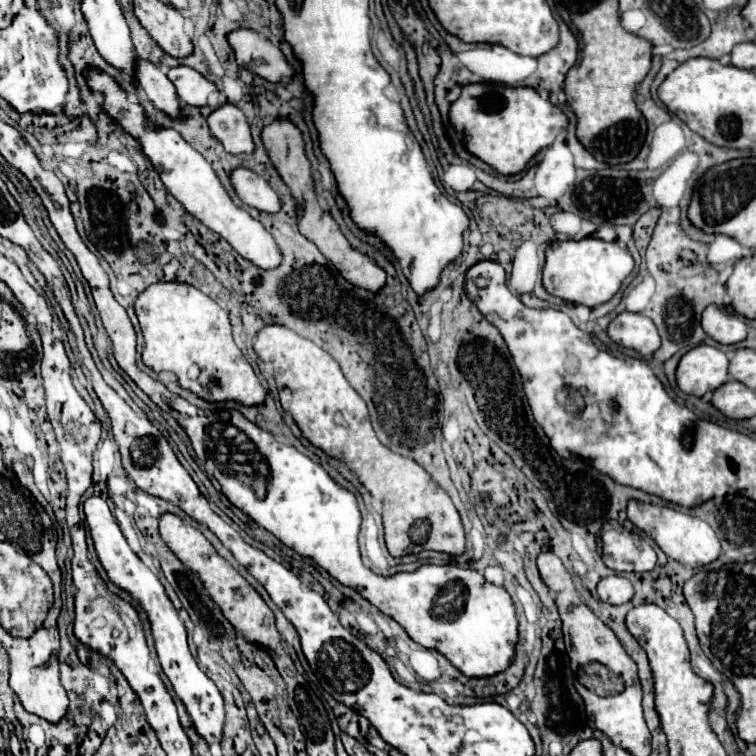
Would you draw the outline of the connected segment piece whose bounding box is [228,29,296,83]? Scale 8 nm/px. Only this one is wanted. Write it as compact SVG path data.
M252 29L232 31L228 35L228 43L234 49L238 65L254 69L266 81L280 83L282 79L292 79L296 75L294 67L288 65L280 47L256 35Z

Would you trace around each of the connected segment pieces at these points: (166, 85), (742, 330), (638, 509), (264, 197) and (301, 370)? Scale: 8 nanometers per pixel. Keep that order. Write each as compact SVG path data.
M138 61L136 81L138 81L138 87L148 95L148 99L158 109L162 109L170 119L182 117L180 97L176 95L176 89L172 87L172 81L166 77L164 69L160 69L152 63Z
M716 305L706 307L702 315L702 327L718 343L740 343L748 335L748 325L744 317Z
M630 499L628 501L628 519L638 529L642 529L650 539L654 539L668 557L676 559L682 565L702 567L702 565L712 563L720 555L720 541L718 541L714 529L700 517L676 511L672 507L658 507L652 503Z
M234 169L230 179L232 179L232 185L234 185L238 197L246 205L250 205L258 211L266 211L266 213L280 211L280 207L282 207L280 195L270 187L270 183L264 177L256 175L250 169Z
M284 325L262 327L254 339L254 351L262 361L274 365L282 409L292 415L302 435L328 455L344 461L370 493L382 497L386 547L392 557L420 553L422 549L450 555L464 553L464 527L450 495L414 459L392 453L376 439L364 399L346 381L330 353Z

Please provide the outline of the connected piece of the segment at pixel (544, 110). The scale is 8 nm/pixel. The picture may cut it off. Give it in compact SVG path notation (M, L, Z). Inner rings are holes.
M500 83L464 85L462 95L450 107L450 121L464 133L466 149L502 175L520 173L538 151L550 147L556 135L568 127L568 117L548 99L542 99L538 91Z

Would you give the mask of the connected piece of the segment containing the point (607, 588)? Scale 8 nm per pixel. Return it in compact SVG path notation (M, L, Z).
M608 575L598 583L598 599L612 605L628 603L634 595L632 583L622 575Z

